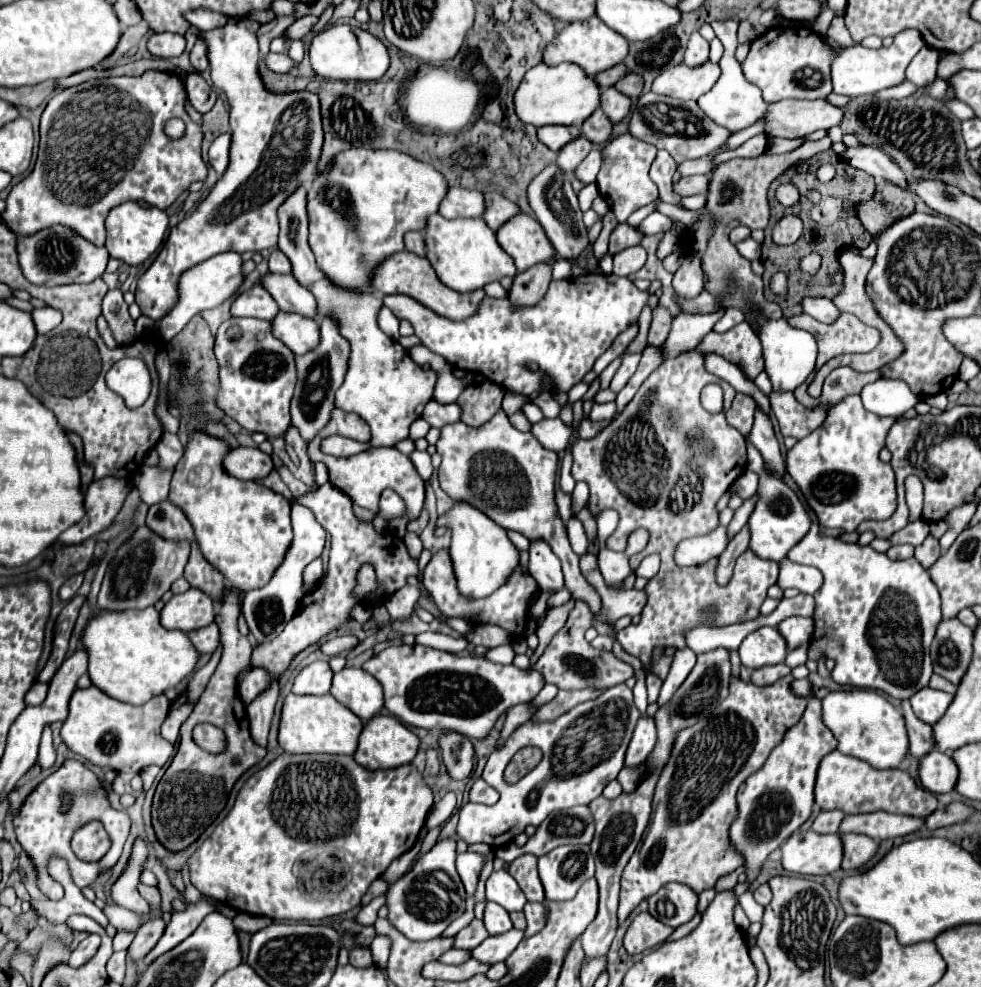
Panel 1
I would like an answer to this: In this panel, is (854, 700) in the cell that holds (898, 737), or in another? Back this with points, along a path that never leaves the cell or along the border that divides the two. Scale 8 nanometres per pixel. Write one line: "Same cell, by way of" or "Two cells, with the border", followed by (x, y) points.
Same cell, by way of (891, 735)

